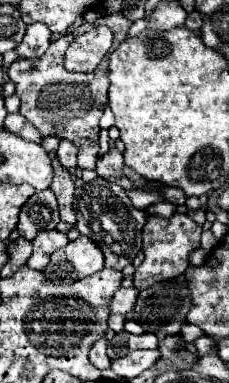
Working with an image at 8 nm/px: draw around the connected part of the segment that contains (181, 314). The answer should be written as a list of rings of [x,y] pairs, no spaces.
[[[181,274],[141,290],[133,308],[133,320],[141,324],[145,332],[153,332],[163,340],[165,334],[179,334],[181,326],[187,322],[189,308],[189,282],[185,274]]]

